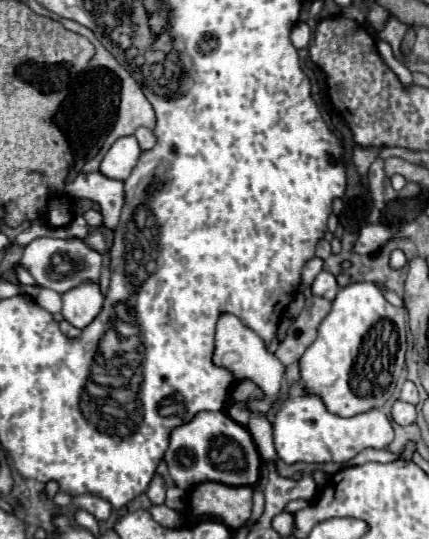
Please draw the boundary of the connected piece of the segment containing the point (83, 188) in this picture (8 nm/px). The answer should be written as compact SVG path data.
M101 172L79 174L71 184L67 184L69 196L89 198L99 204L103 214L103 224L107 228L115 228L119 222L119 214L123 208L123 182L115 178L107 178Z

